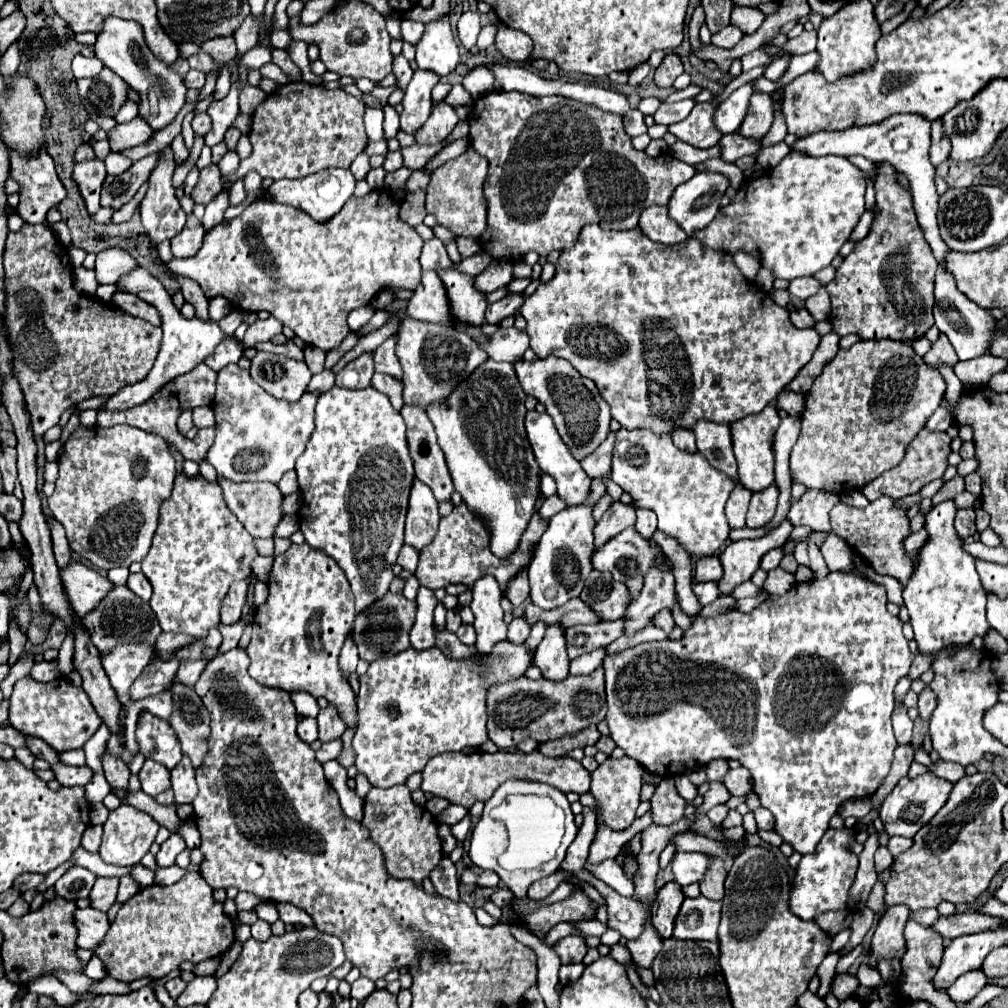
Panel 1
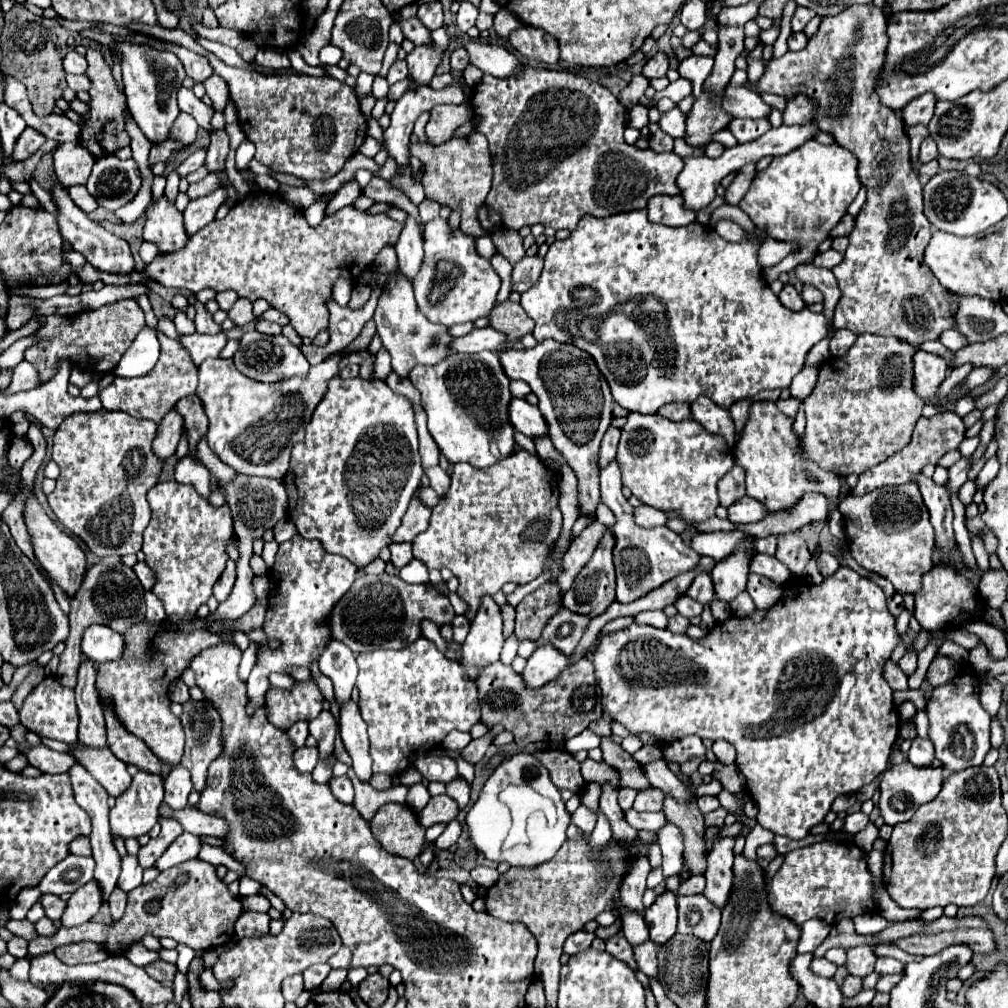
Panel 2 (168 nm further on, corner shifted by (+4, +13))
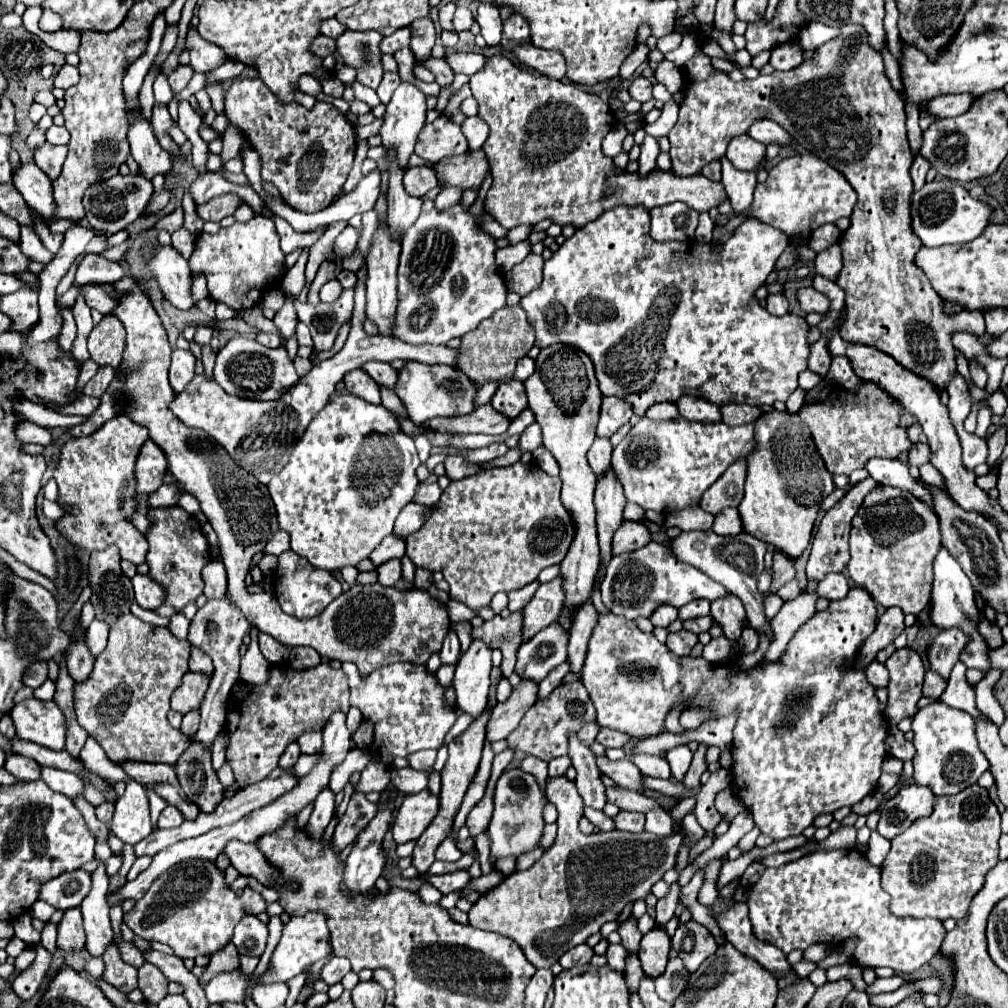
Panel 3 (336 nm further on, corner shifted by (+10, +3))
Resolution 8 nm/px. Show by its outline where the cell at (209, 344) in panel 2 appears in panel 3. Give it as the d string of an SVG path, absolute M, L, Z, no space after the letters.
M175 349L171 355L171 367L169 367L169 383L173 387L173 393L179 395L185 385L193 379L195 369L195 357L191 351Z

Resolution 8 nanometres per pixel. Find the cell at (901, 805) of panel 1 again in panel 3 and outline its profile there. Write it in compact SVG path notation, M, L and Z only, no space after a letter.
M907 785L893 799L881 807L881 819L877 831L885 839L893 839L903 833L915 819L929 817L933 813L935 795L929 787Z

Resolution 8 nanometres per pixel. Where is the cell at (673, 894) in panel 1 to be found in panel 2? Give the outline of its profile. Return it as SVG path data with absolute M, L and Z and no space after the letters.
M663 891L651 907L645 909L645 923L651 933L651 941L663 945L675 933L677 925L677 903L675 893Z

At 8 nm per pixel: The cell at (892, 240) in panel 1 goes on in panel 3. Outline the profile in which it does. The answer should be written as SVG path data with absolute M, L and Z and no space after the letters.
M843 25L841 37L821 45L811 59L803 61L803 65L793 71L773 71L771 75L759 75L757 79L733 83L725 73L711 65L711 57L705 55L703 49L699 49L693 59L683 65L683 71L687 75L687 85L683 89L679 121L669 131L671 173L677 173L677 177L691 177L701 173L709 161L717 161L725 155L733 137L747 133L749 125L759 119L771 119L779 123L803 151L827 161L831 167L841 171L857 191L857 205L851 217L851 227L841 235L843 269L837 285L843 287L847 295L847 319L843 321L839 333L845 341L877 347L879 351L891 355L905 369L929 379L939 391L945 391L953 375L957 375L957 349L951 343L955 329L983 335L985 321L981 311L945 315L939 295L929 285L925 273L913 263L917 249L921 249L921 241L911 229L909 213L913 193L909 167L913 163L913 155L907 143L907 117L903 109L905 103L891 87L881 55L869 47L865 29L859 25Z

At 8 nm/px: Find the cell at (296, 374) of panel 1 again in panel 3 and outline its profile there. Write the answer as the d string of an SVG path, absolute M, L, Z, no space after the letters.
M233 337L219 353L215 361L215 381L229 393L251 401L273 401L299 383L293 361L283 347L269 349L255 339Z

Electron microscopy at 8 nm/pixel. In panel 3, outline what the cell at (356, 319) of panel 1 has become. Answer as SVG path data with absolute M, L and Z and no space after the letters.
M333 279L333 281L327 281L323 287L321 287L321 291L319 291L319 299L321 301L325 301L325 303L331 303L331 301L335 301L339 295L341 295L341 285L339 285L339 281L337 279Z

